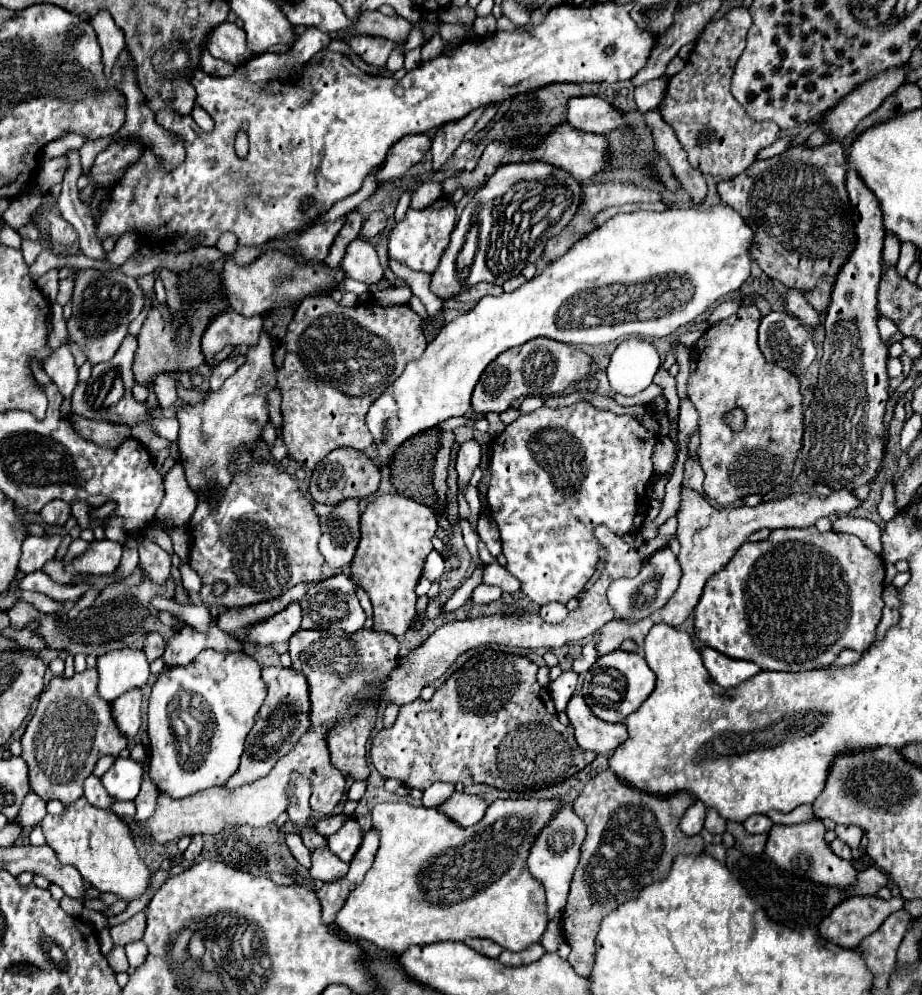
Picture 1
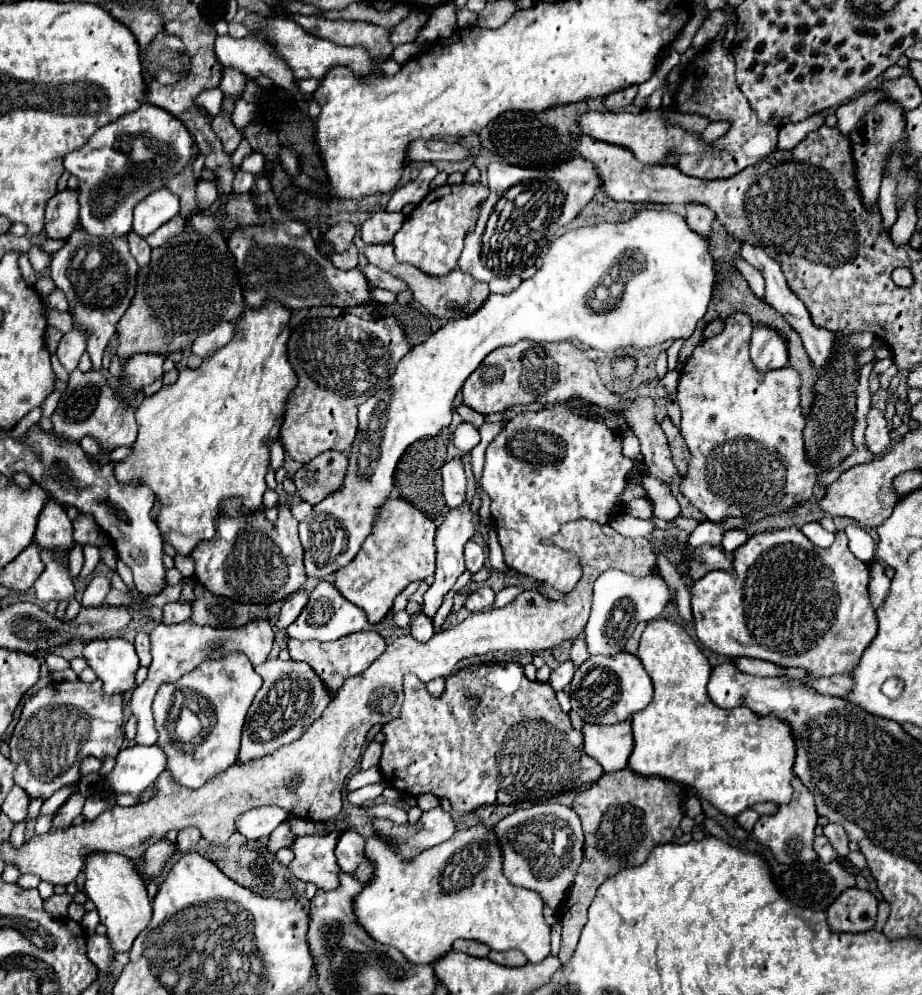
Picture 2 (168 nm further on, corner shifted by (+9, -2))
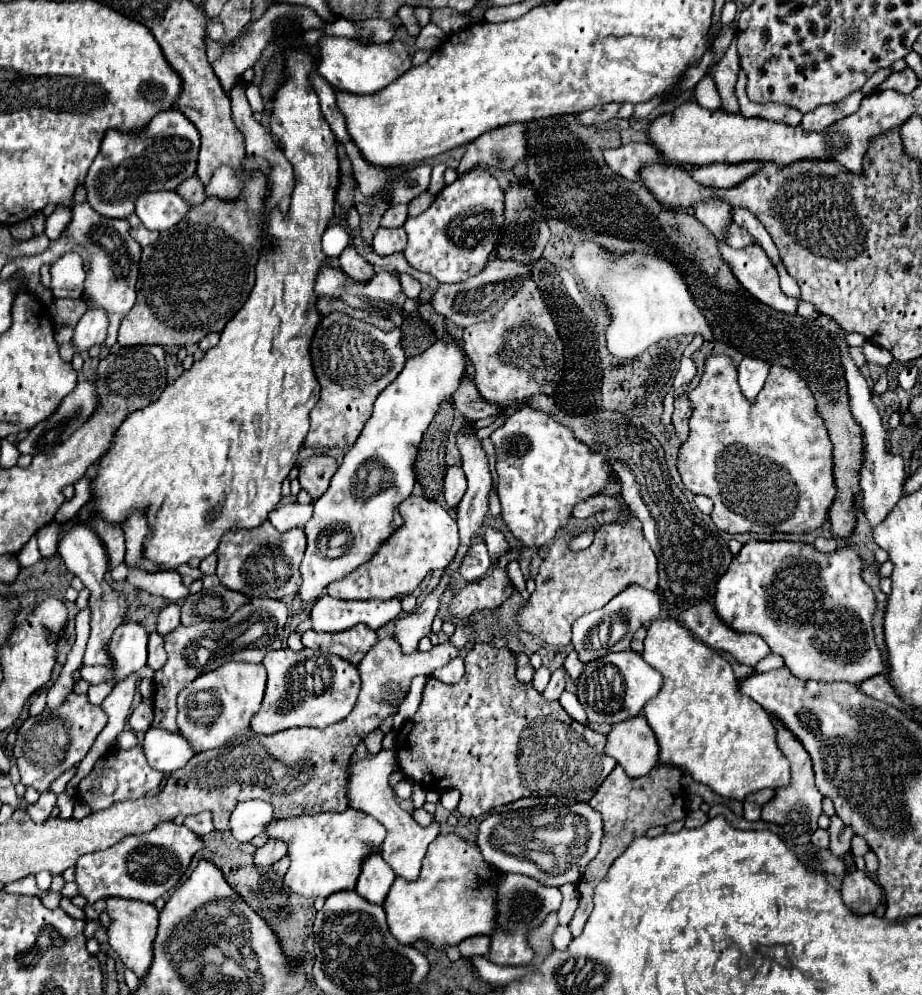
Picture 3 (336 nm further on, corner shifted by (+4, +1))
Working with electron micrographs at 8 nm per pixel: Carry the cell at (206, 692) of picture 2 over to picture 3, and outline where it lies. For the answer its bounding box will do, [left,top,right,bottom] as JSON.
[179,661,267,753]

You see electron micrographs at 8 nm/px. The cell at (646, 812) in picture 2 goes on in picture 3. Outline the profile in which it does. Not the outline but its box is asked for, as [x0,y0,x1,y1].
[569,765,685,937]

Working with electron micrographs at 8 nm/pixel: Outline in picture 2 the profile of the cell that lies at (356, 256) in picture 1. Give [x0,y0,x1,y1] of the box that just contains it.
[360,264,406,294]

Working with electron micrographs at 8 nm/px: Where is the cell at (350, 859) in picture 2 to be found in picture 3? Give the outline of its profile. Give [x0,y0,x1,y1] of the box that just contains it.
[357,853,395,905]

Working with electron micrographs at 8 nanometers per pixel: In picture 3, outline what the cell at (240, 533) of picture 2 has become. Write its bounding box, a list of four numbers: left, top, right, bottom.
[215,521,305,599]

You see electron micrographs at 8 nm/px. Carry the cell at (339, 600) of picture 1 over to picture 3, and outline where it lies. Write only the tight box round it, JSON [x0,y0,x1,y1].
[311,597,401,631]

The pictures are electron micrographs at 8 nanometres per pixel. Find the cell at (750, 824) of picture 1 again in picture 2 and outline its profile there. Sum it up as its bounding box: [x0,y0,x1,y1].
[736,810,760,832]

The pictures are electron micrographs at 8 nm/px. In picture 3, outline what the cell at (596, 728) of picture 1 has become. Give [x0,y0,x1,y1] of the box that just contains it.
[607,715,659,777]

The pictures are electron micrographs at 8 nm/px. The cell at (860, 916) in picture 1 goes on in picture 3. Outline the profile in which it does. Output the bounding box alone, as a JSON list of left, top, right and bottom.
[841,871,881,913]

